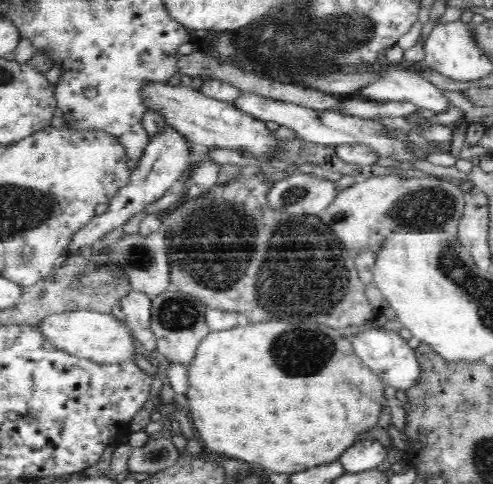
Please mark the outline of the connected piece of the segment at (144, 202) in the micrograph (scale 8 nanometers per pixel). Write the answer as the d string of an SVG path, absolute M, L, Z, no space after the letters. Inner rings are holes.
M172 127L164 128L162 133L153 135L150 145L146 147L142 157L137 161L136 168L132 168L130 182L126 186L119 187L114 199L108 203L108 211L93 218L87 225L84 225L74 236L65 252L65 258L74 257L80 253L85 246L92 246L95 241L102 240L102 237L110 231L126 224L136 215L142 214L143 209L154 204L166 191L170 190L182 177L188 173L190 163L186 162L190 157L188 140L178 134Z

